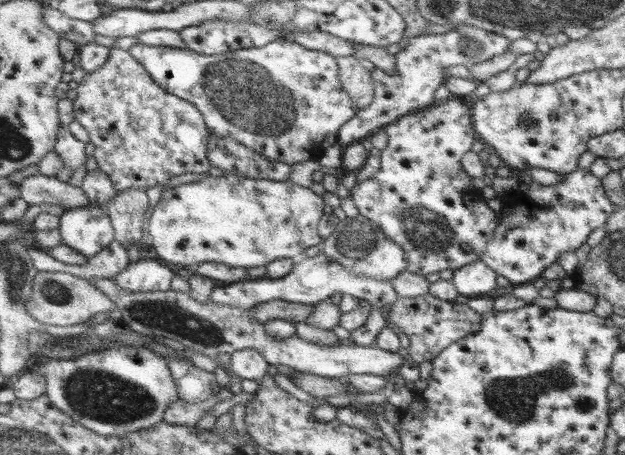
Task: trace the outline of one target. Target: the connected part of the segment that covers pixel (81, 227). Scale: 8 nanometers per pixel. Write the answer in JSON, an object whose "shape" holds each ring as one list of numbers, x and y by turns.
{"shape":[[102,205,66,210,60,230,66,244,88,258,100,254,117,240,113,218]]}

